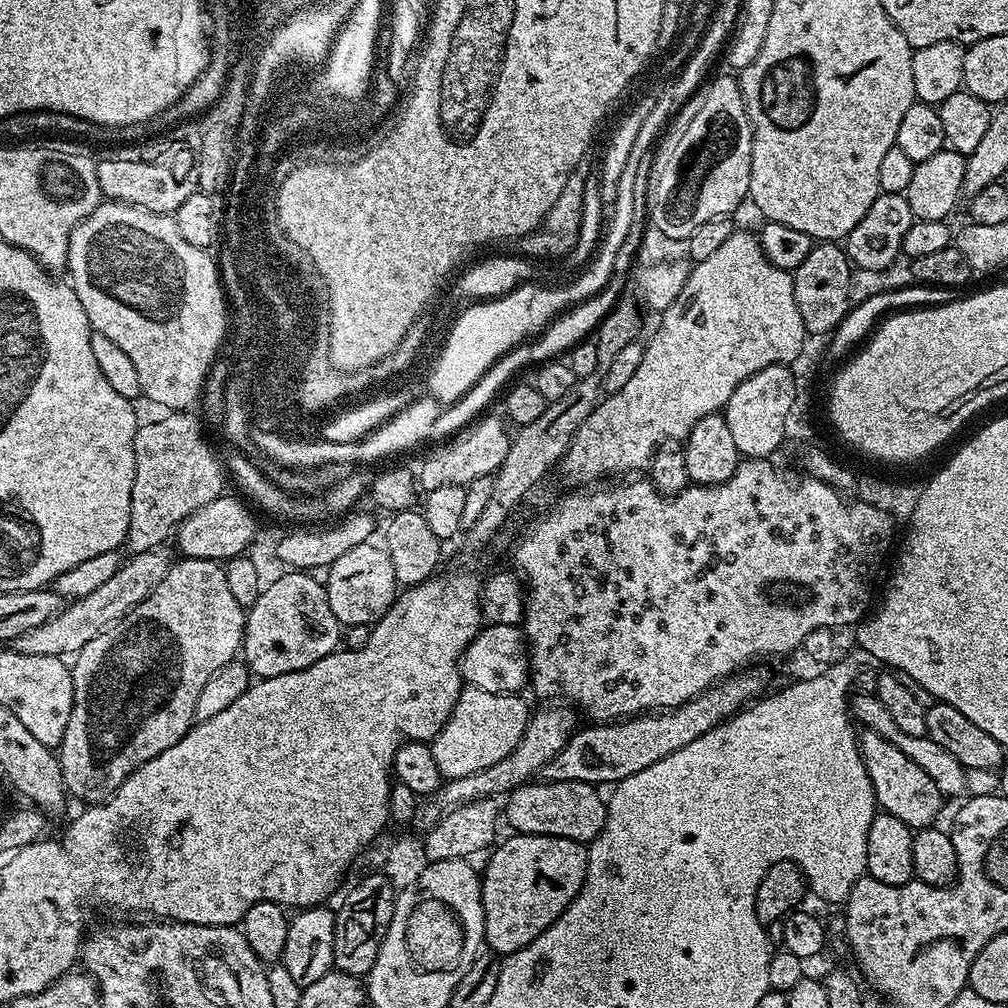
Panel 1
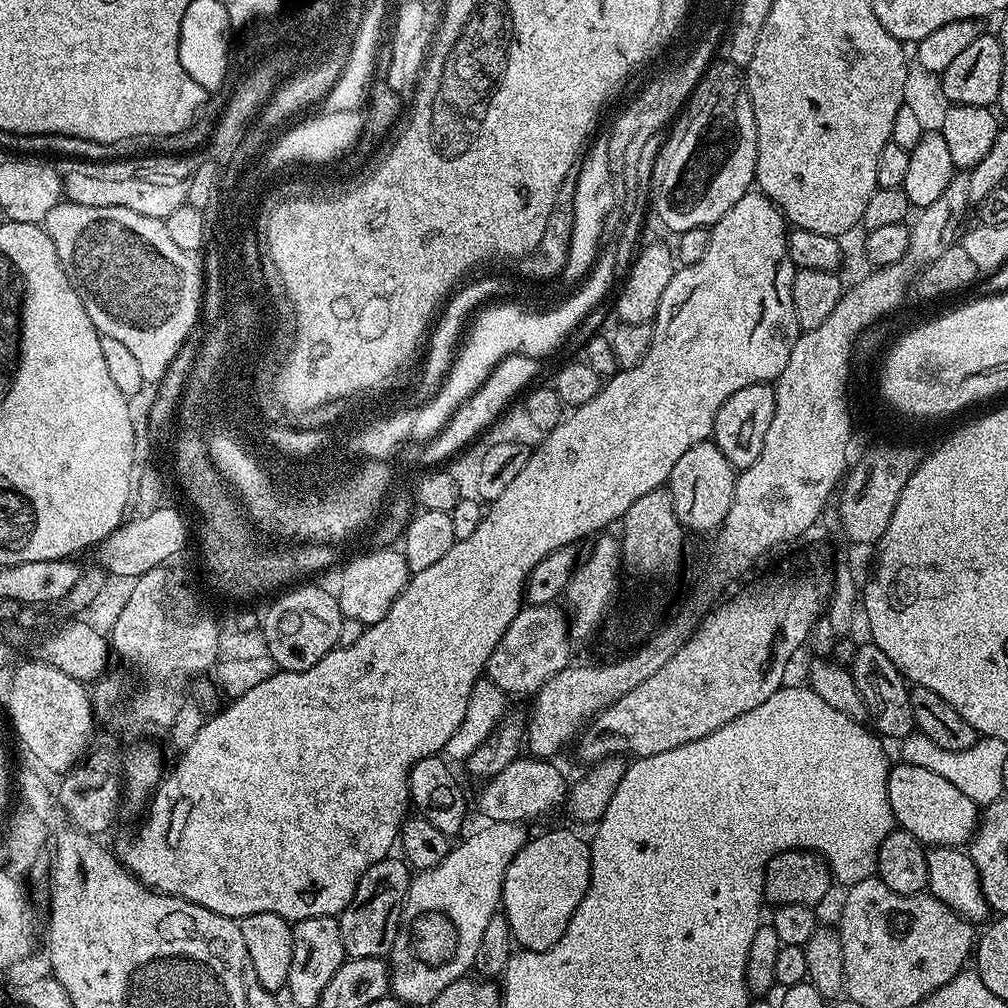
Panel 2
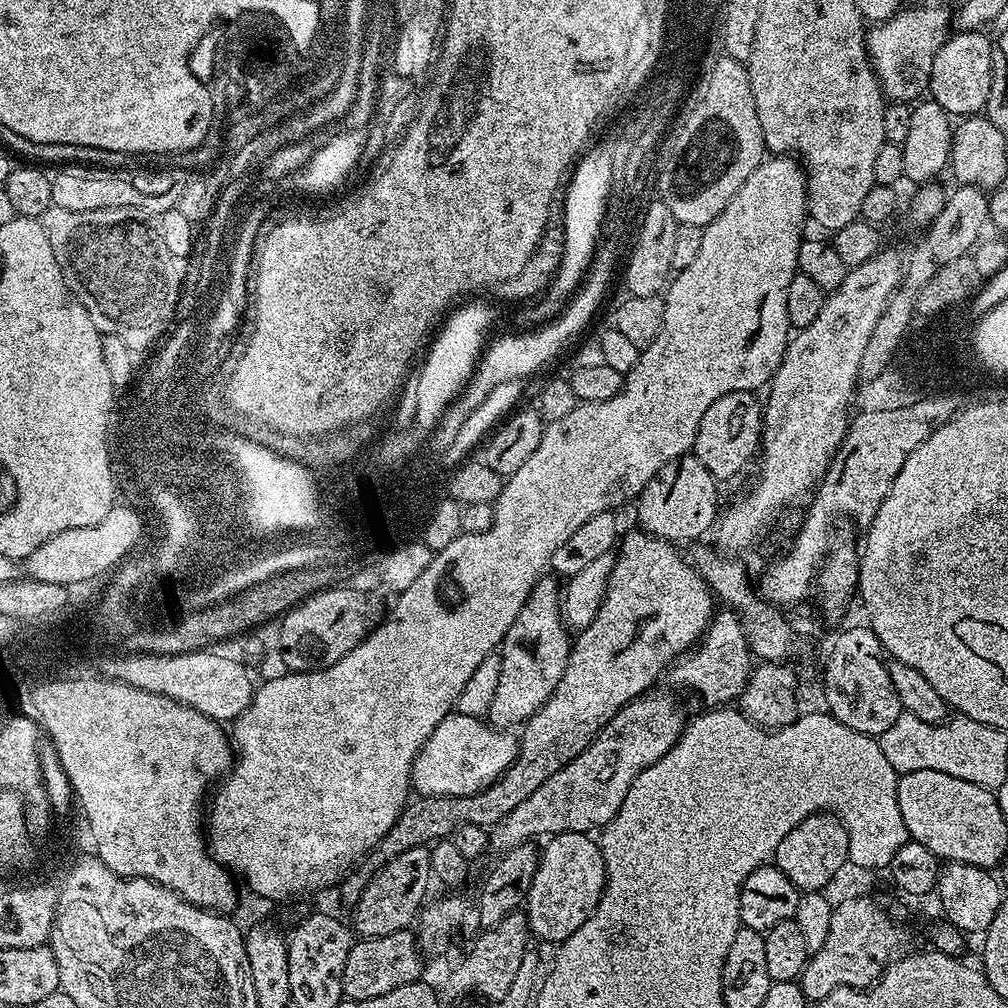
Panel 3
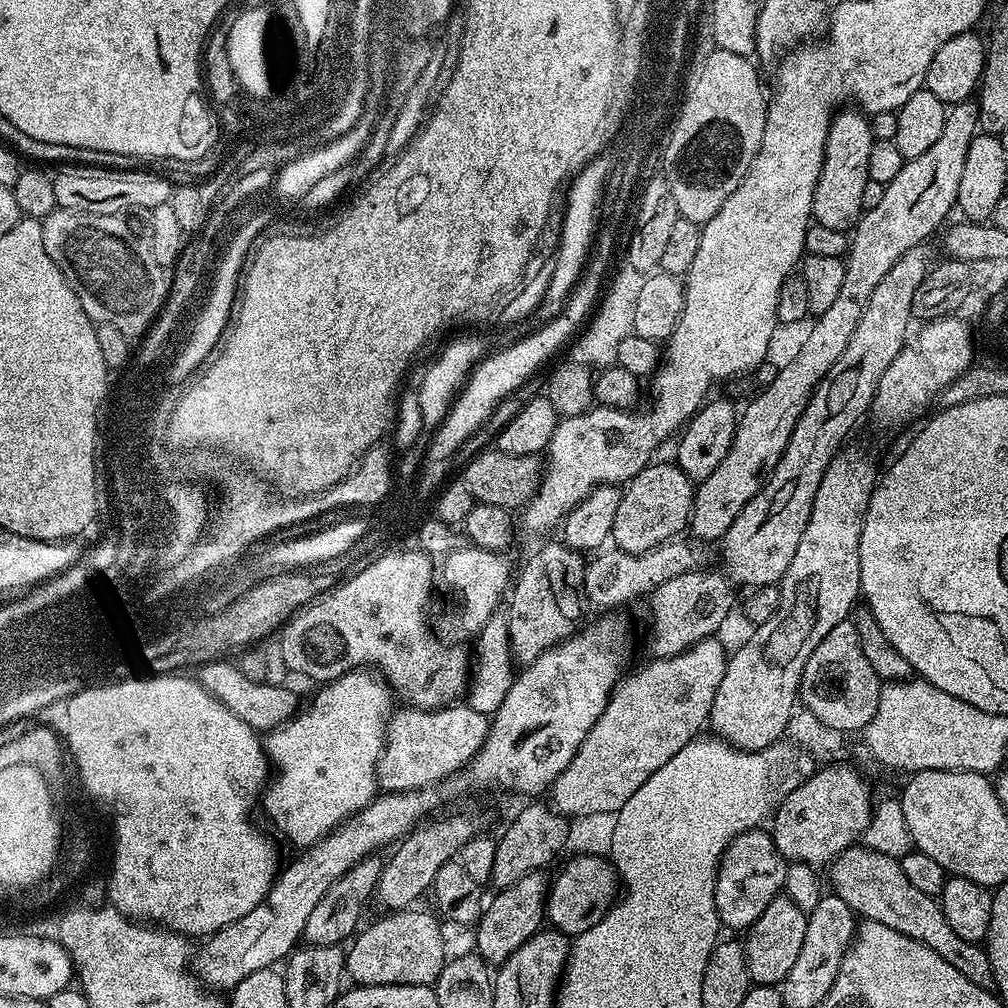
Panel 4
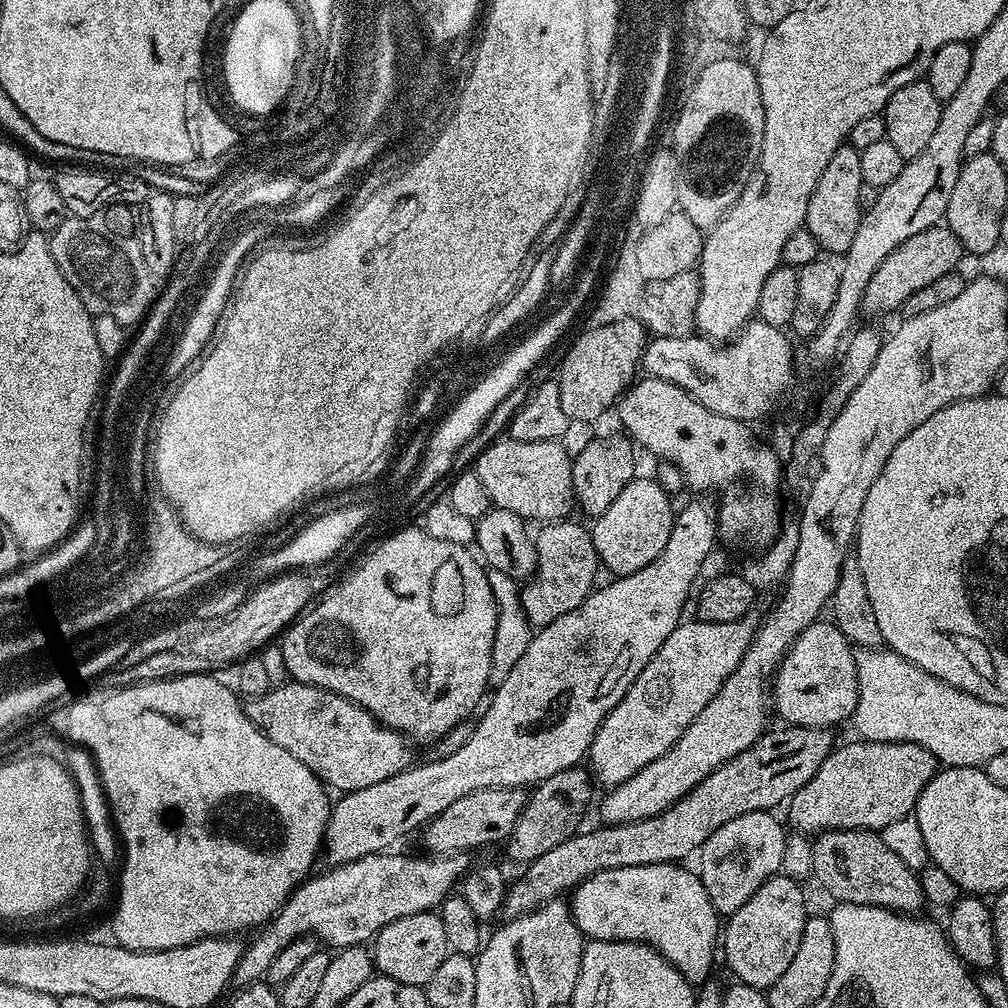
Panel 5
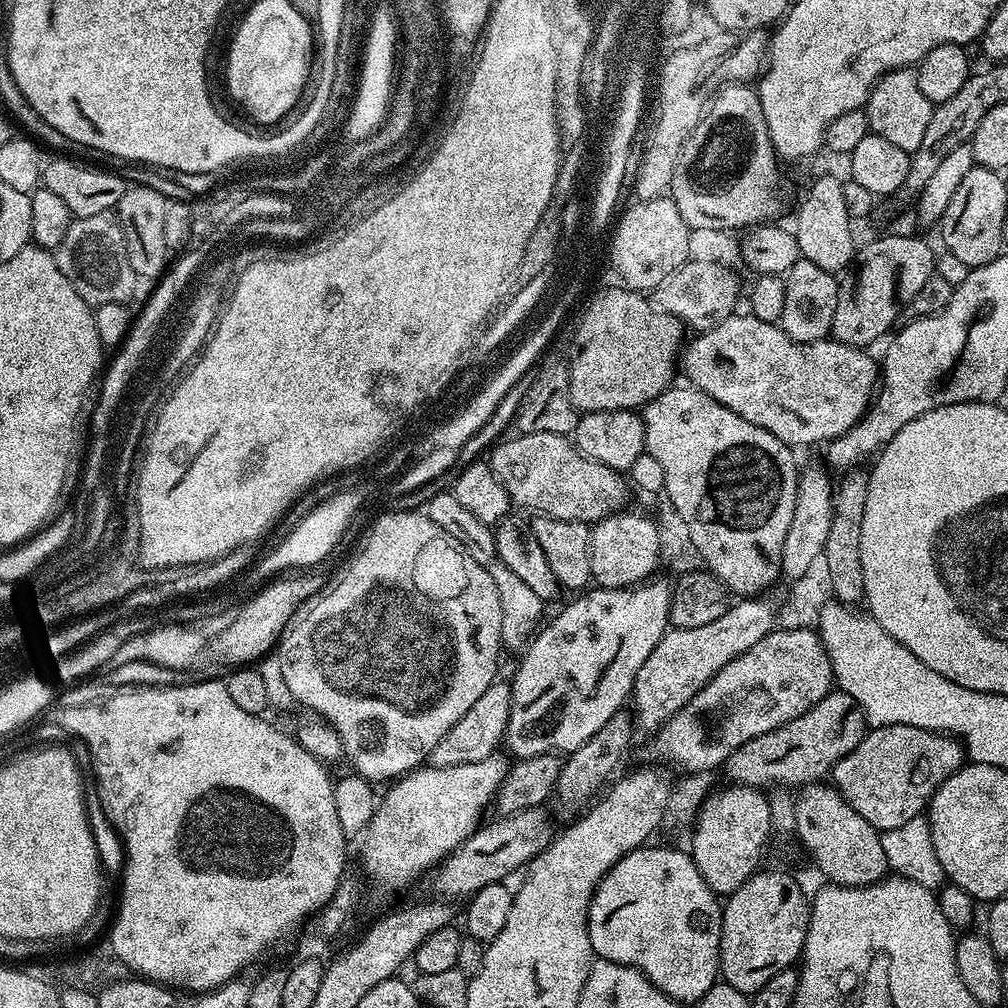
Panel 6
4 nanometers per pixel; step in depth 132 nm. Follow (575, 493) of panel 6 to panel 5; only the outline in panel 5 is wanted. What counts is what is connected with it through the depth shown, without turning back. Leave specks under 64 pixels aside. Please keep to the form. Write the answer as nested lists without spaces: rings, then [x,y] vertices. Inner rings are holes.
[[[511,438],[495,440],[495,442],[493,442],[493,444],[491,444],[491,446],[489,446],[488,449],[484,451],[479,458],[477,458],[474,465],[474,471],[478,478],[478,482],[482,482],[482,486],[486,486],[486,494],[488,495],[489,501],[491,501],[491,503],[497,508],[510,510],[510,514],[518,514],[526,522],[532,522],[532,520],[552,520],[548,522],[560,522],[556,520],[562,519],[563,516],[571,510],[571,508],[574,508],[574,493],[572,490],[573,457],[570,455],[570,452],[568,456],[567,450],[564,449],[562,445],[563,443],[561,443],[560,440],[547,440],[546,442],[518,442]]]

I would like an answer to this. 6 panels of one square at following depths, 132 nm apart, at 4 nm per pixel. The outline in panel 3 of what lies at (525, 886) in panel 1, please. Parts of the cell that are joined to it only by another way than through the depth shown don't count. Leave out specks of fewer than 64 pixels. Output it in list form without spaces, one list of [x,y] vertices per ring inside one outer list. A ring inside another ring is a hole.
[[[559,832],[547,841],[545,848],[539,849],[540,861],[538,870],[534,874],[534,882],[530,882],[530,890],[526,897],[526,915],[528,931],[533,937],[540,940],[549,940],[553,946],[564,943],[598,906],[604,893],[604,855],[599,843],[586,832]]]

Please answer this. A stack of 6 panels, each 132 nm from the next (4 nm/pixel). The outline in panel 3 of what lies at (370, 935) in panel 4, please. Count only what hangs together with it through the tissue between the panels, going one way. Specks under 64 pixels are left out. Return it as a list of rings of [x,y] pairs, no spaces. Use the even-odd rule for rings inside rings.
[[[408,930],[357,939],[350,950],[350,958],[346,958],[346,970],[342,973],[344,995],[350,1000],[378,998],[382,994],[390,994],[390,990],[398,990],[398,986],[417,983],[423,977],[420,976],[424,972],[423,958],[417,937]]]

